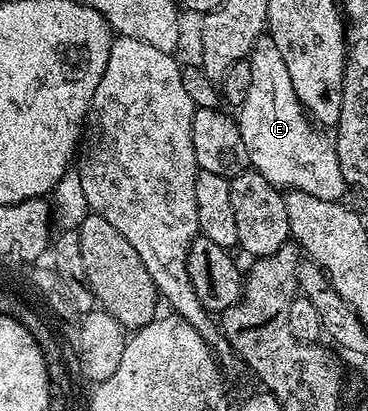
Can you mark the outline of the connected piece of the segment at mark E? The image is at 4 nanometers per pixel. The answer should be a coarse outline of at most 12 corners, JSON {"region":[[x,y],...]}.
{"region":[[261,36],[238,107],[249,167],[281,191],[340,202],[333,139],[304,113]]}

